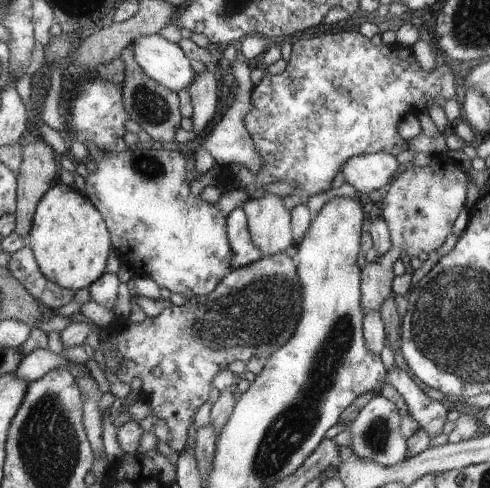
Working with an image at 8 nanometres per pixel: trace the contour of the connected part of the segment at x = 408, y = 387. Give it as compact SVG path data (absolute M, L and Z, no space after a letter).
M392 366L387 371L387 380L402 395L409 414L431 439L443 433L442 428L448 422L446 404L428 398L428 394L398 366Z

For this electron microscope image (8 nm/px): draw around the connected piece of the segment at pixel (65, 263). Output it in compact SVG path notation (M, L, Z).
M61 181L52 185L37 204L27 241L44 278L78 291L90 287L104 274L112 246L108 229L92 201Z

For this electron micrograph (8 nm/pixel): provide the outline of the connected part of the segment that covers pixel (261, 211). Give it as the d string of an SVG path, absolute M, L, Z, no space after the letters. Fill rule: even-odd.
M270 193L248 200L244 212L248 217L252 242L264 257L284 253L288 246L295 243L292 238L292 213L282 198Z

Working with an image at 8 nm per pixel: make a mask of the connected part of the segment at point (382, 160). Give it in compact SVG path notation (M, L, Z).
M379 152L352 156L341 168L346 183L354 186L359 194L385 191L403 166L391 153Z

